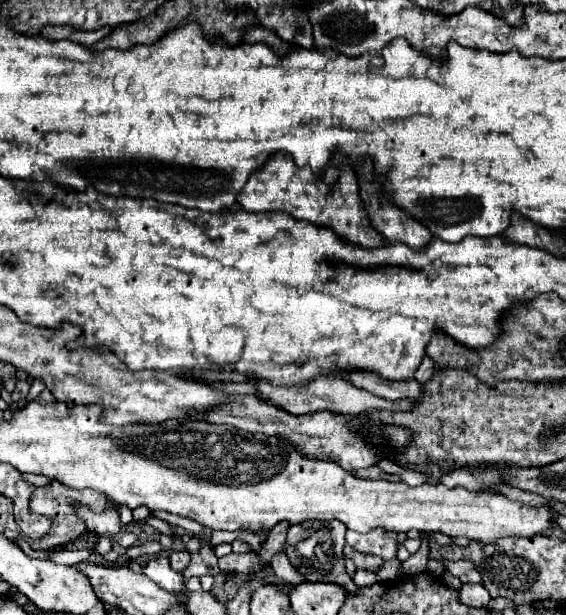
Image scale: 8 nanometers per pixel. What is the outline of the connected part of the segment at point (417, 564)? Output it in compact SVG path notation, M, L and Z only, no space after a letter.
M422 535L420 541L422 541L420 549L402 563L402 571L404 571L406 575L414 575L414 573L426 571L426 563L428 563L428 541L430 541L430 539L428 539L428 535Z

